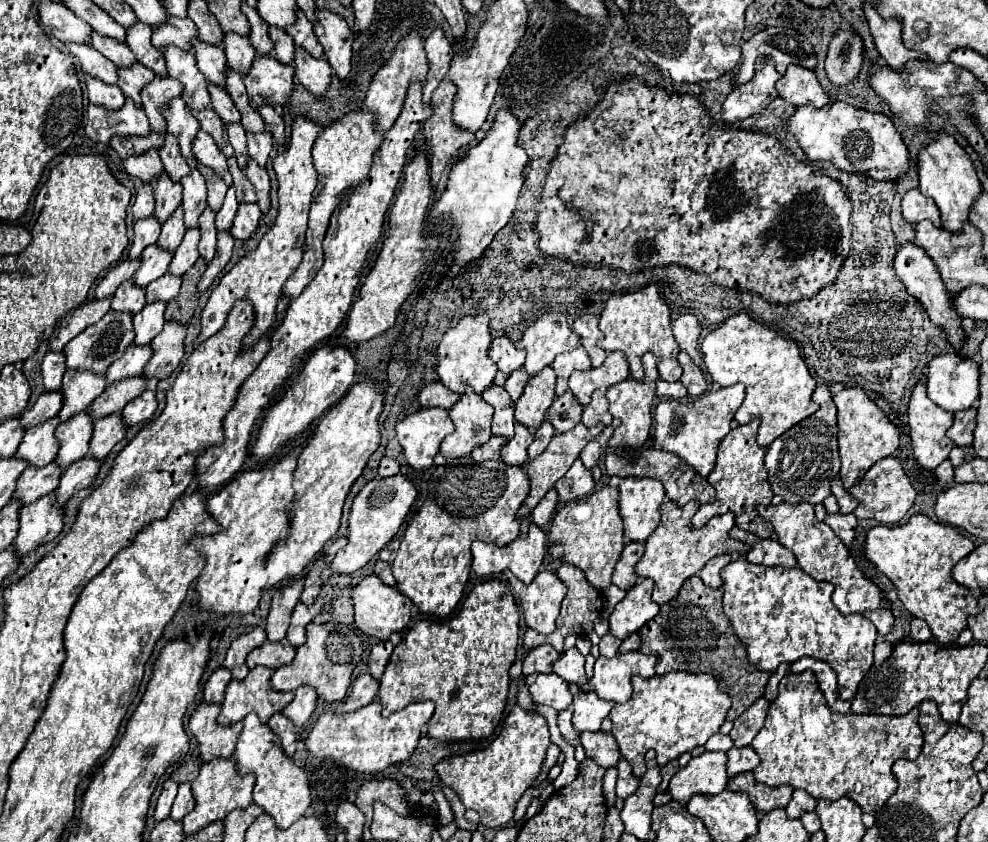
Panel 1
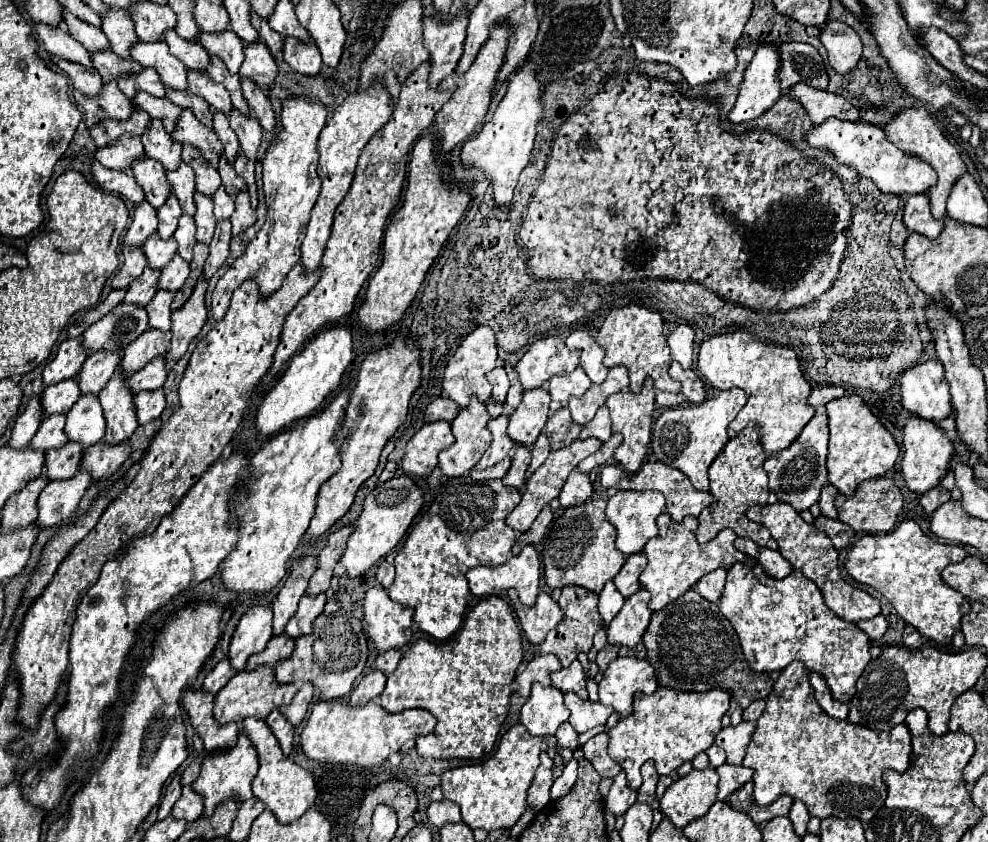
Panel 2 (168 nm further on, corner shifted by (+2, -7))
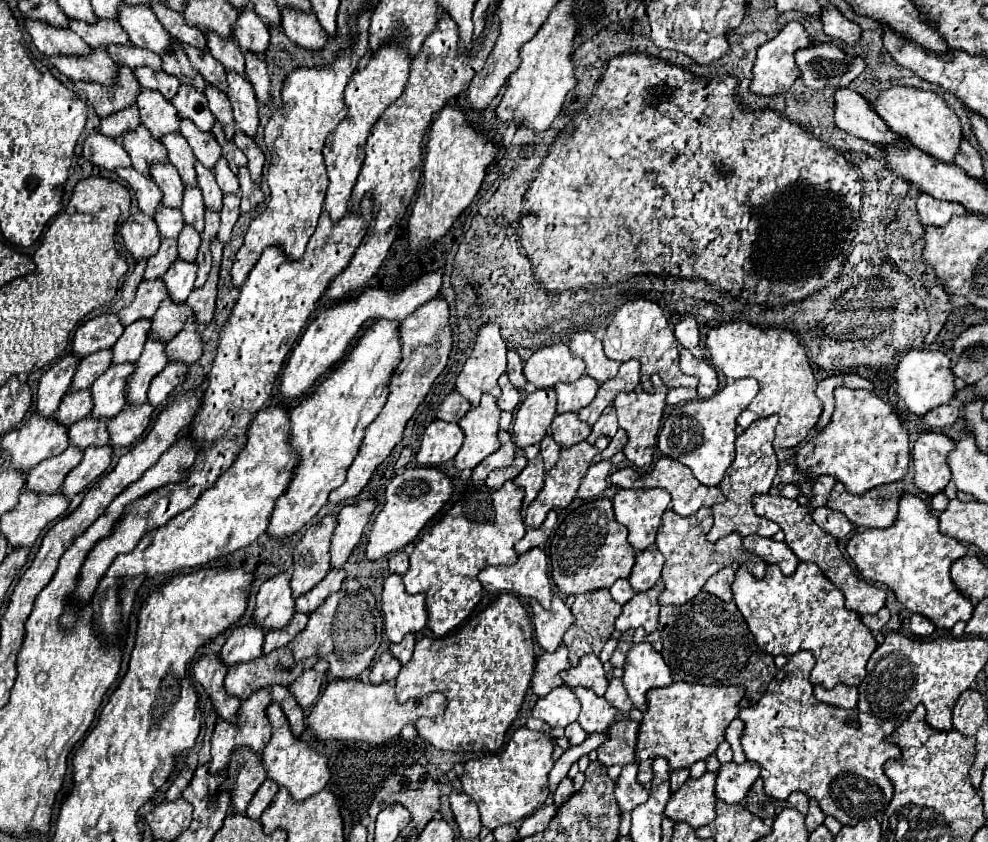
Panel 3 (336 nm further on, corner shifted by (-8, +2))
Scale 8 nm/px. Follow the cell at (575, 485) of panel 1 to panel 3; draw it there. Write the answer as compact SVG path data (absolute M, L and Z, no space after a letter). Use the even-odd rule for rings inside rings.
M601 460L601 462L593 464L591 470L587 470L587 476L583 478L577 496L583 500L599 498L603 494L603 490L607 488L607 476L611 474L611 468L613 468L611 460Z

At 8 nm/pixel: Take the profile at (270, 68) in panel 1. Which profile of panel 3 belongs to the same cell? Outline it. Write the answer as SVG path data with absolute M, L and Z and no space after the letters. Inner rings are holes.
M251 6L239 10L237 22L233 24L233 36L237 38L241 50L251 50L259 56L263 56L269 46L269 28L251 10Z

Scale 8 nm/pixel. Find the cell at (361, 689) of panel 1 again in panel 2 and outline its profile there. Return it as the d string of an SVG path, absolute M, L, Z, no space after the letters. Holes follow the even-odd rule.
M369 671L369 673L359 681L359 685L351 691L351 695L349 695L349 705L361 707L361 705L365 705L367 701L375 699L377 695L383 693L385 681L387 681L387 677L385 677L381 671Z

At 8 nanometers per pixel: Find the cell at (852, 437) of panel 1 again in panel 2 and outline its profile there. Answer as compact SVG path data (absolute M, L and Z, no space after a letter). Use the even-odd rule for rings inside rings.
M843 395L827 403L829 413L829 455L827 455L827 469L829 469L829 483L839 489L843 495L853 495L859 483L871 477L887 475L893 469L899 447L891 433L879 423L879 419L871 413L871 409L863 403L859 395Z

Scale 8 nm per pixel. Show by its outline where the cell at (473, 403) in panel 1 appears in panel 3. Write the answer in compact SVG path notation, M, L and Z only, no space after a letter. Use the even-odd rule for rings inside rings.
M483 394L481 404L477 408L471 408L469 414L459 420L459 426L465 434L465 442L455 456L455 466L459 470L473 470L481 460L499 450L499 414L501 410L497 408L495 398L491 394Z

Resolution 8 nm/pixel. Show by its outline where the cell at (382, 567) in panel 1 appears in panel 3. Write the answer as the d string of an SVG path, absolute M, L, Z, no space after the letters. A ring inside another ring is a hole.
M397 552L389 558L389 570L395 572L395 574L405 574L409 568L409 556L405 552Z

